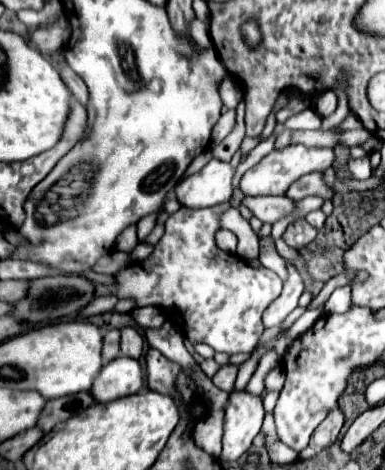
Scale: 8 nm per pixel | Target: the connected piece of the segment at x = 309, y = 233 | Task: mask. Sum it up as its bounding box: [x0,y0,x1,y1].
[283,220,317,250]

